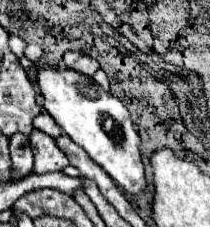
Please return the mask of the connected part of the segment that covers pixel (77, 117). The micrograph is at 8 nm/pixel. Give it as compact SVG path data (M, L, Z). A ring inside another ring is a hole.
M64 62L60 66L36 64L36 80L40 94L44 98L46 112L56 120L56 124L78 144L88 156L108 172L108 176L126 192L138 194L146 188L144 164L140 158L140 138L134 132L128 108L102 86L98 86L90 76L84 76L76 70L68 70Z

